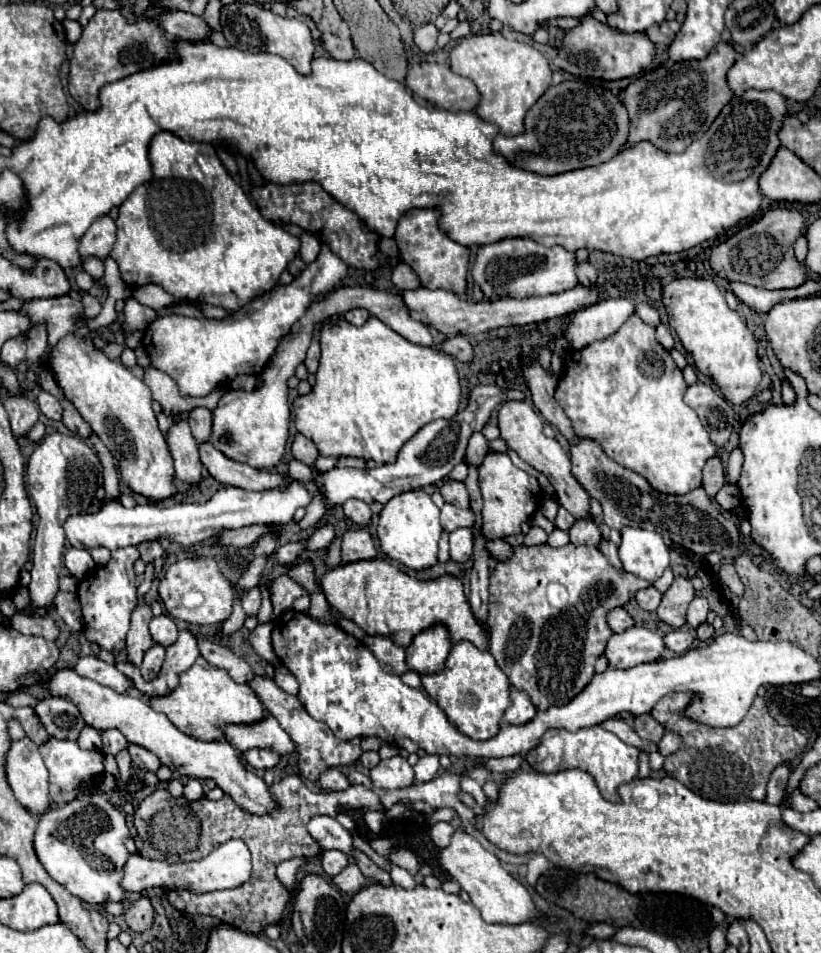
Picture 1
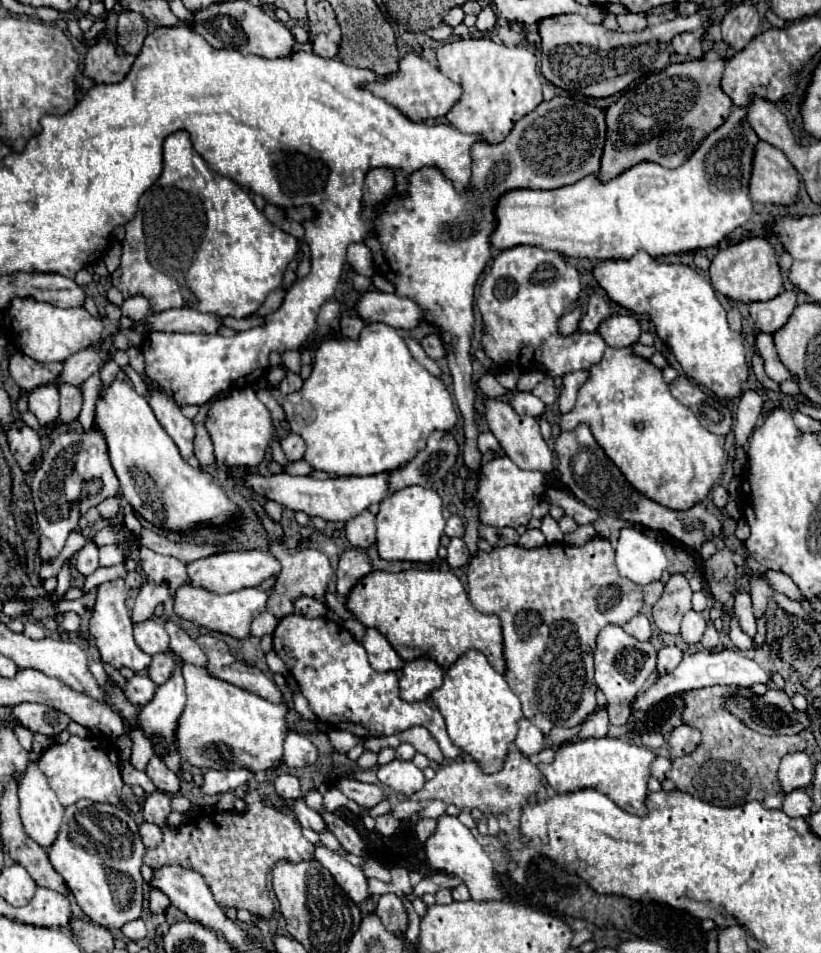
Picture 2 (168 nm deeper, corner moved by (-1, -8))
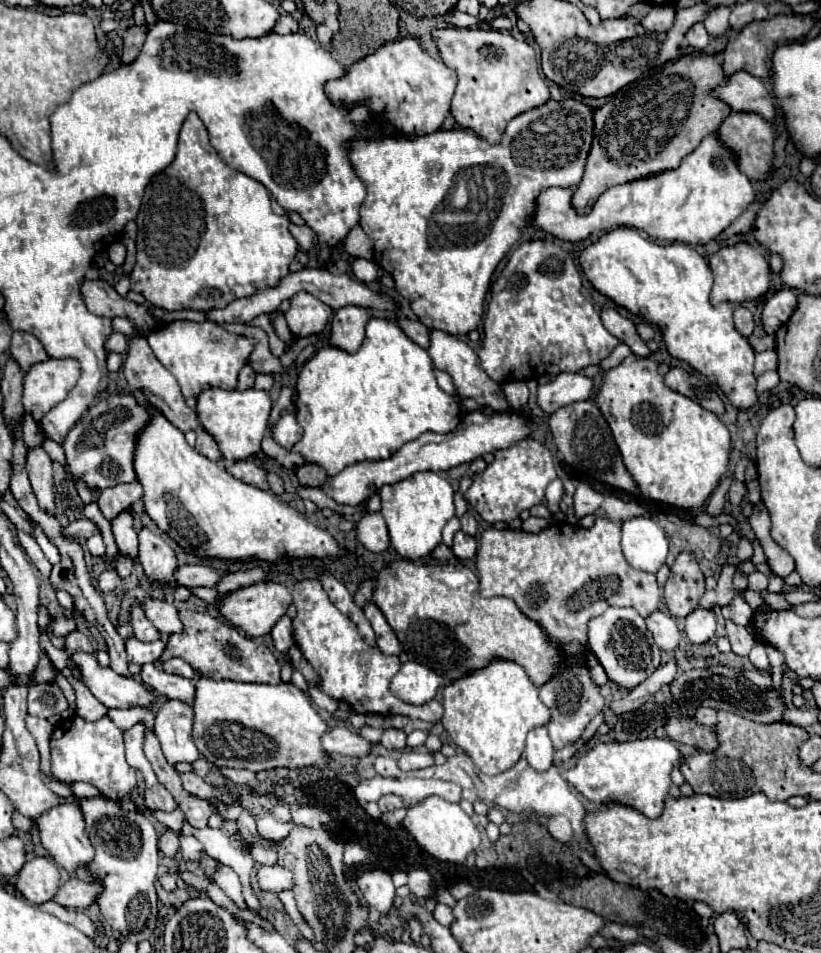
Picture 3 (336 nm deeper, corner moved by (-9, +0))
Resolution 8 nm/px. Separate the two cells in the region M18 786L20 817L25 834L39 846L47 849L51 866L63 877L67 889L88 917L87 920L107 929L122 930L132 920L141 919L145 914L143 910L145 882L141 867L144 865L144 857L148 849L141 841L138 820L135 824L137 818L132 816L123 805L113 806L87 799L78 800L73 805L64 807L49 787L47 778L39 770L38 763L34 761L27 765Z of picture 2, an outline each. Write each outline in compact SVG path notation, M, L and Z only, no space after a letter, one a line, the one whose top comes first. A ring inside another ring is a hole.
M30 762L25 769L22 779L19 783L19 802L20 802L20 817L25 834L39 846L49 849L57 840L58 830L61 828L62 818L64 815L64 806L59 803L57 795L51 790L47 783L47 778L43 772L39 770L37 762Z
M78 800L64 807L57 840L47 849L51 866L63 877L87 920L107 929L122 930L145 914L141 867L148 849L141 841L136 819L123 805Z

